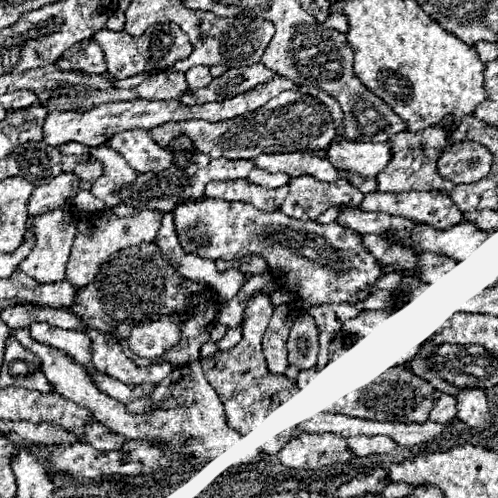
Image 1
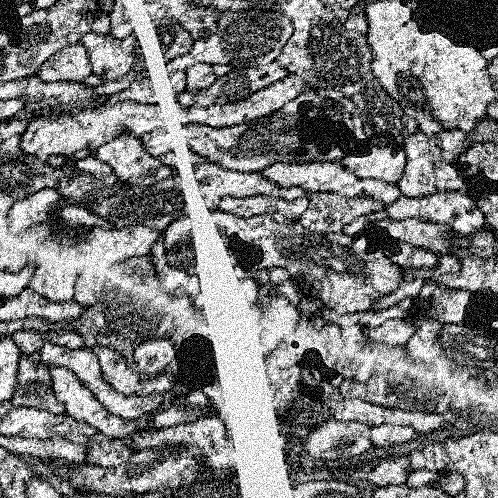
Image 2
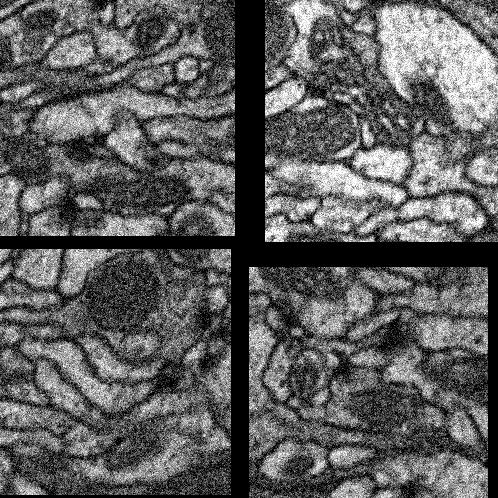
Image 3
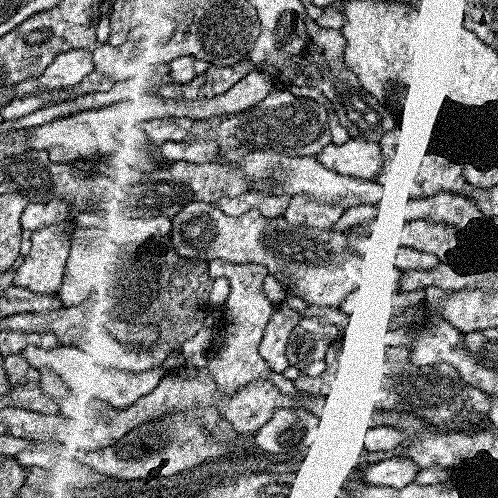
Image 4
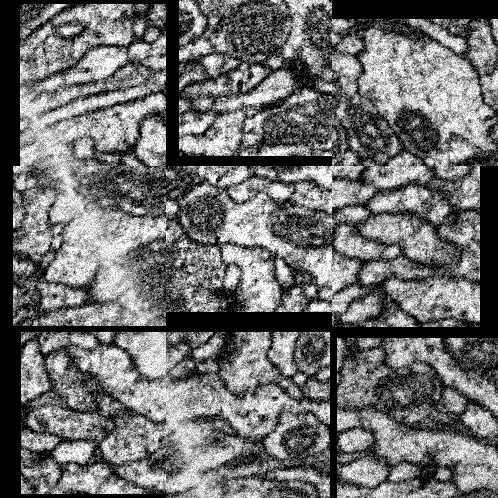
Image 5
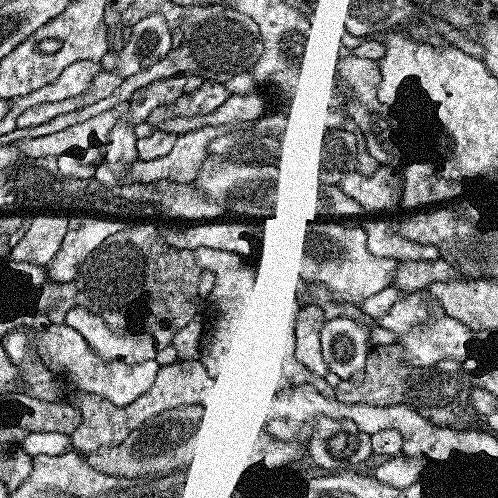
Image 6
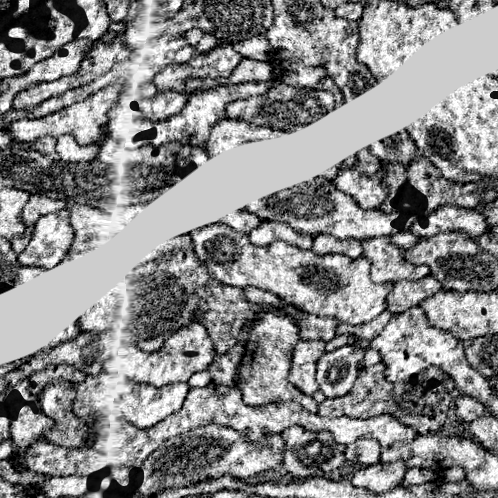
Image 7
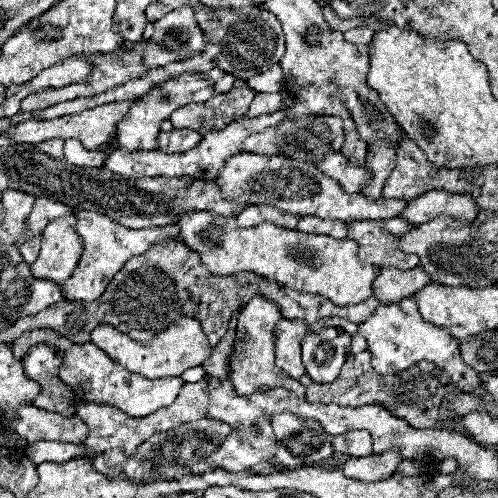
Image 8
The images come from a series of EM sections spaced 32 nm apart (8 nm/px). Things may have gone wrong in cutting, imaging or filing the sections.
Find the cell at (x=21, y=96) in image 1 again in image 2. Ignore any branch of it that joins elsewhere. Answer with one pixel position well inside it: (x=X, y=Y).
(x=7, y=109)

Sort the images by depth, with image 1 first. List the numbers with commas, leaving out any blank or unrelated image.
1, 2, 3, 4, 5, 6, 7, 8

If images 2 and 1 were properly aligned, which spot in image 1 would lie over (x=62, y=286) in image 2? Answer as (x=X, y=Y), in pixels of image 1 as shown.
(x=54, y=267)

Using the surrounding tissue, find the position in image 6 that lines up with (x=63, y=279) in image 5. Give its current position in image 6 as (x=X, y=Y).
(x=28, y=259)

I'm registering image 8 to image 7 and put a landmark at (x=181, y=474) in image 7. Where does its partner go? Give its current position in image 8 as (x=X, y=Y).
(x=173, y=468)

